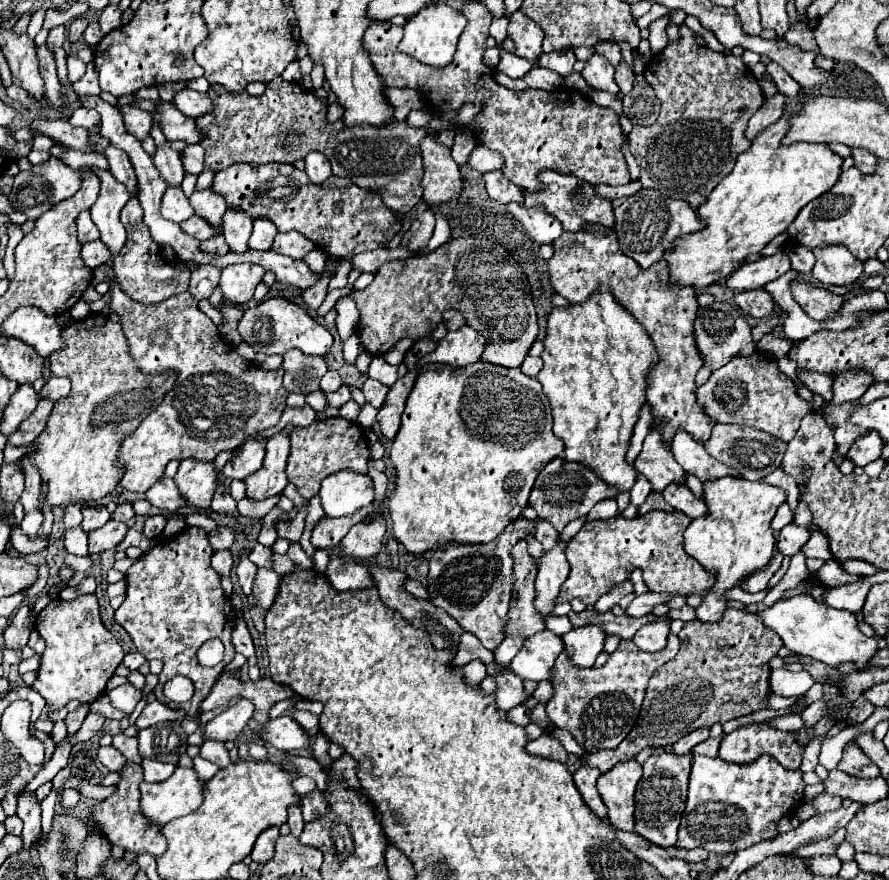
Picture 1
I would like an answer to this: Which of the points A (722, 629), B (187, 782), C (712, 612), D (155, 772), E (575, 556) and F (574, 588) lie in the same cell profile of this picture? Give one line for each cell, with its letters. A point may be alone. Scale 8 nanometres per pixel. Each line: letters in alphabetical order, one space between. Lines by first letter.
A
B
C
D
E F

